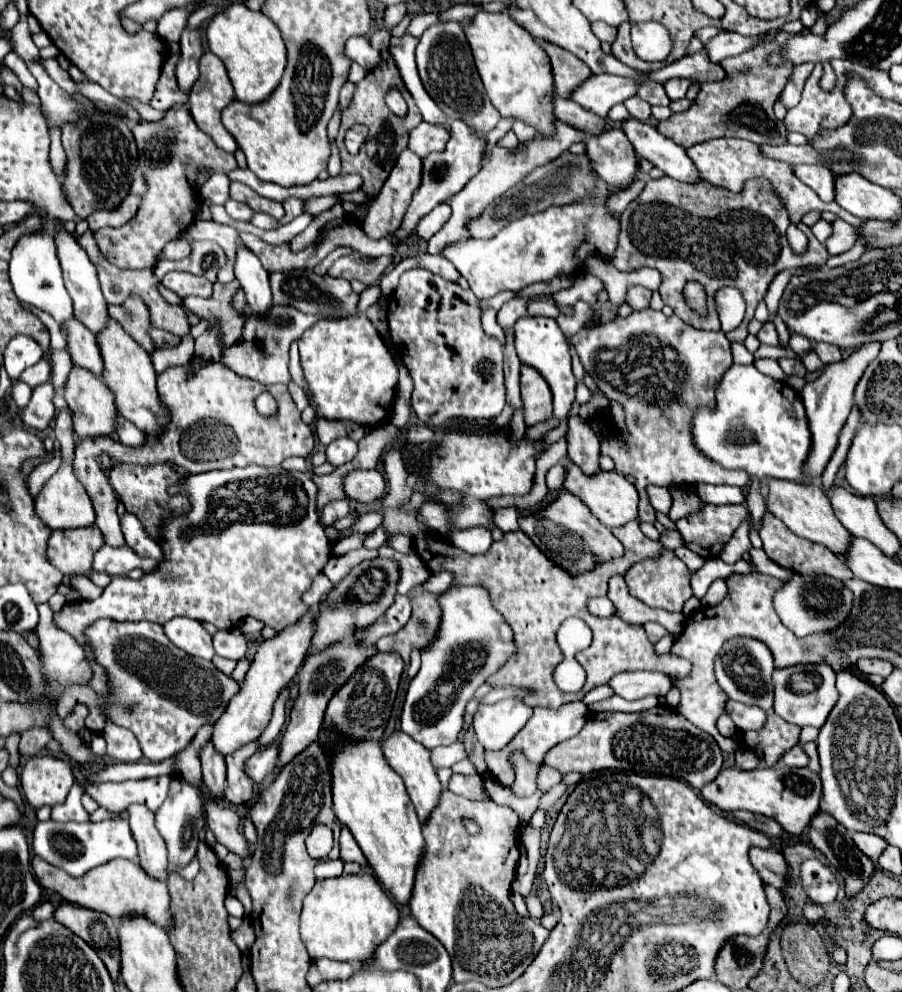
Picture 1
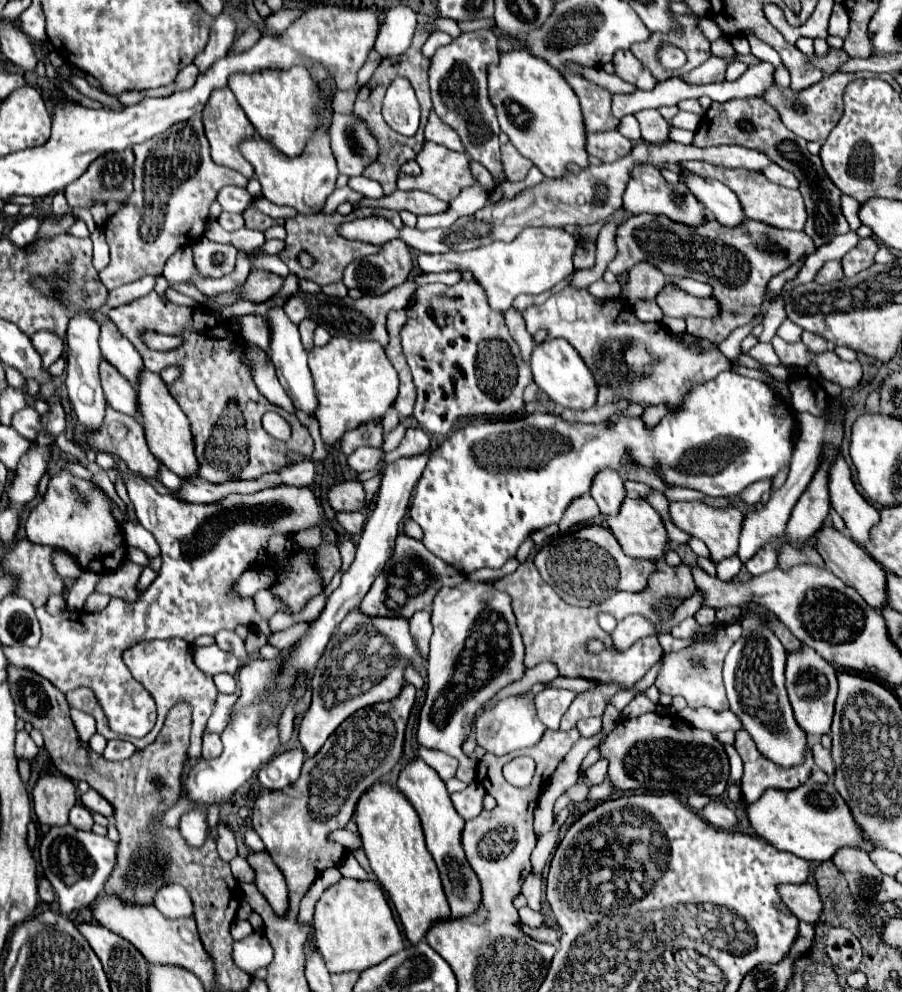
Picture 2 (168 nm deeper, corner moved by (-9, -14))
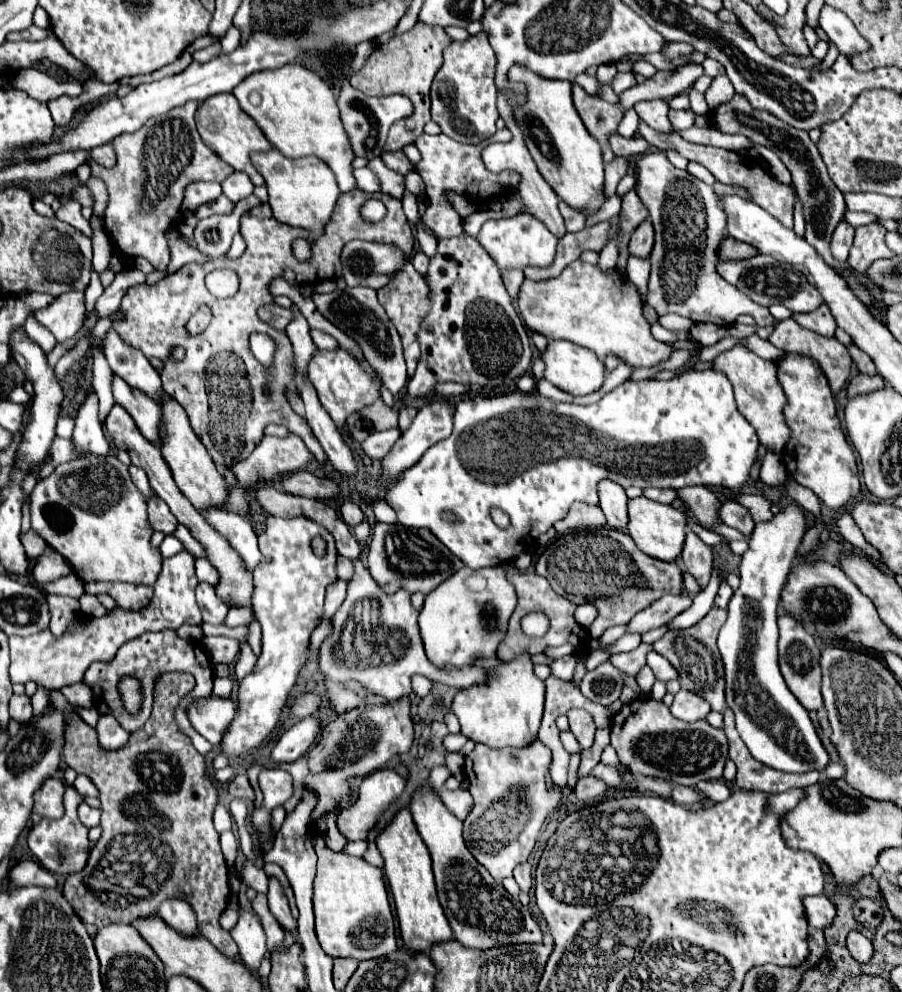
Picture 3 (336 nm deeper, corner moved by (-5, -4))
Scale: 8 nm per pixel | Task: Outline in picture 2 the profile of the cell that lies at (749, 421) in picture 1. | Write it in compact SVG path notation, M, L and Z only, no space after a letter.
M733 370L729 372L721 372L715 380L709 380L707 384L697 384L695 388L691 388L691 392L685 396L685 402L683 402L683 408L677 412L677 414L665 414L661 418L661 422L653 428L653 430L647 430L641 422L641 418L619 418L619 422L611 428L607 428L607 422L601 422L601 424L567 424L561 420L559 414L545 414L545 412L533 412L529 416L523 416L523 418L517 418L517 420L511 420L511 422L475 422L475 424L469 424L461 430L457 430L449 440L445 440L437 450L433 450L433 454L429 456L429 462L423 470L423 476L417 484L417 492L411 500L411 506L409 506L409 514L411 518L423 528L425 532L425 538L423 538L423 544L435 554L439 556L441 560L445 560L447 564L451 564L453 568L457 568L459 572L473 572L473 570L479 570L483 566L487 568L501 568L505 564L507 558L515 556L519 544L531 534L531 530L537 530L537 528L543 528L547 524L553 524L553 522L559 522L565 508L569 506L569 502L581 494L587 494L589 492L589 484L595 476L595 472L603 470L605 466L611 466L615 470L619 470L619 460L623 456L623 450L631 450L633 458L649 468L655 468L655 462L661 464L661 478L665 478L669 484L673 486L685 486L685 488L695 488L695 490L701 490L709 496L737 496L745 486L753 484L753 482L759 482L759 480L773 480L783 468L789 468L791 466L791 458L793 458L793 450L795 450L795 440L797 440L797 414L793 408L787 408L787 414L785 416L775 416L771 412L771 408L775 408L779 402L779 398L771 392L769 386L765 386L763 382L759 380L751 380L751 378L745 378Z

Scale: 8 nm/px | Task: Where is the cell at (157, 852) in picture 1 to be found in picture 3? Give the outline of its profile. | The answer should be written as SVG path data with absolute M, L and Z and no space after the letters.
M169 898L163 902L163 906L159 908L159 916L161 920L171 926L173 930L177 930L179 934L187 936L187 938L197 938L199 928L197 928L197 920L195 920L195 912L191 910L191 906L187 906L183 900L179 898Z

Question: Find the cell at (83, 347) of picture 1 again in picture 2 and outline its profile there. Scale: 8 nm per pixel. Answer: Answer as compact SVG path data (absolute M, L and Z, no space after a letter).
M101 360L99 376L107 404L119 412L137 416L137 398L131 382L125 376L119 376L119 372L115 372L115 366L107 364L107 360Z

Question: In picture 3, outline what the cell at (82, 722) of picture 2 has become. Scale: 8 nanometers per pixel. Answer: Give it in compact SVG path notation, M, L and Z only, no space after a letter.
M79 682L73 686L63 686L61 694L75 706L83 706L83 708L91 708L91 688L87 688L87 684Z

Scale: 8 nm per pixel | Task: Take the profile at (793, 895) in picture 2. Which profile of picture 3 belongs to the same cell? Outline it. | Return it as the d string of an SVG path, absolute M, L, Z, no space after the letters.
M825 894L807 896L807 898L803 898L803 904L805 904L805 910L807 910L807 920L809 920L811 928L825 930L827 926L831 926L837 910Z

